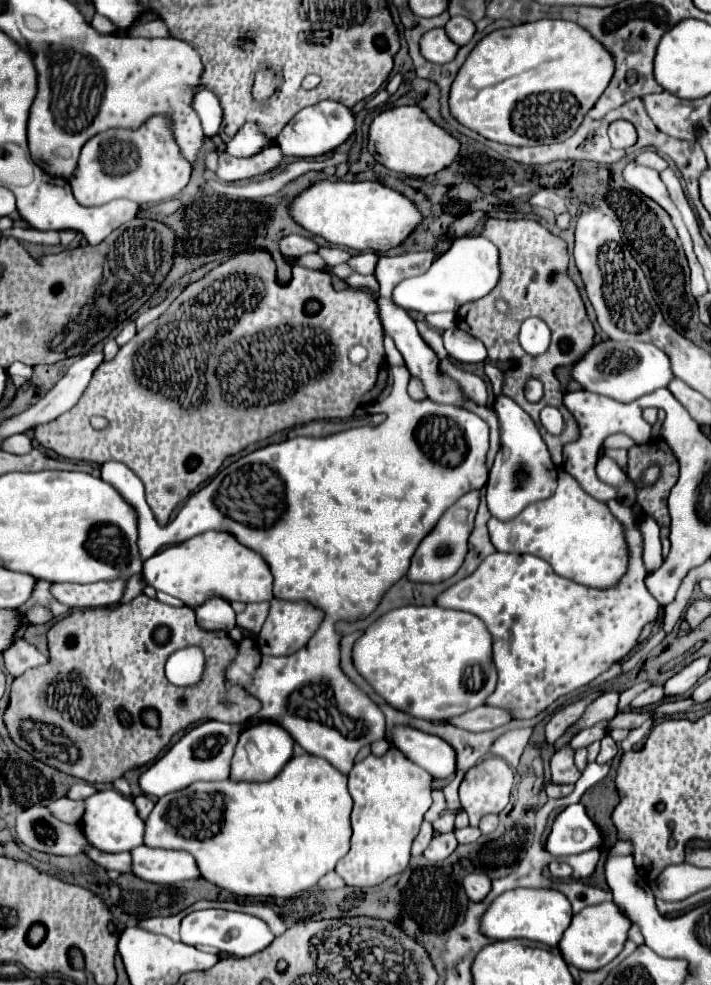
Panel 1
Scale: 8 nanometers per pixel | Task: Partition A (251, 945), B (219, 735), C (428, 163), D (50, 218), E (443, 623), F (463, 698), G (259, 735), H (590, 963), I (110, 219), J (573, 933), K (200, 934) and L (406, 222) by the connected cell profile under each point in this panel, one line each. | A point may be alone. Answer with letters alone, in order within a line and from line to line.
A K
B
C
D I
E F
G
H J
L

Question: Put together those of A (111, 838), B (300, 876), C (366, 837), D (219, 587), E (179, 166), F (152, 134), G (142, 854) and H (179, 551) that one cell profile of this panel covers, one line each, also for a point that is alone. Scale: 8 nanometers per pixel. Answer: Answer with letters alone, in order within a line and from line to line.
A
B
C
D H
E F
G

